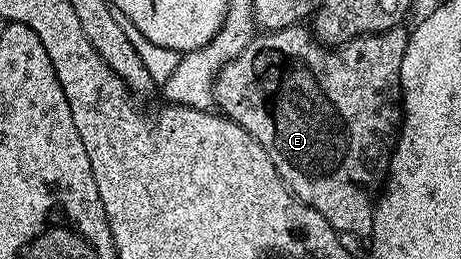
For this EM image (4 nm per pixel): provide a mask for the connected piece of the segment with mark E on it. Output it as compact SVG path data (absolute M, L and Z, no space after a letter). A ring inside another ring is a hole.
M296 25L277 29L276 31L263 31L256 34L244 51L236 59L229 62L219 71L215 79L213 92L214 102L219 103L218 110L232 119L234 123L241 126L263 146L265 153L269 153L269 161L277 169L277 173L283 178L284 183L296 199L307 207L317 209L321 217L331 221L336 231L348 231L362 237L370 236L373 229L373 217L375 216L375 204L377 196L381 191L381 184L387 174L387 168L391 165L391 152L403 121L403 86L401 85L401 61L405 57L407 48L407 36L409 34L406 26L400 25L388 31L378 31L375 35L358 35L347 43L338 45L324 45L315 38L306 26Z

